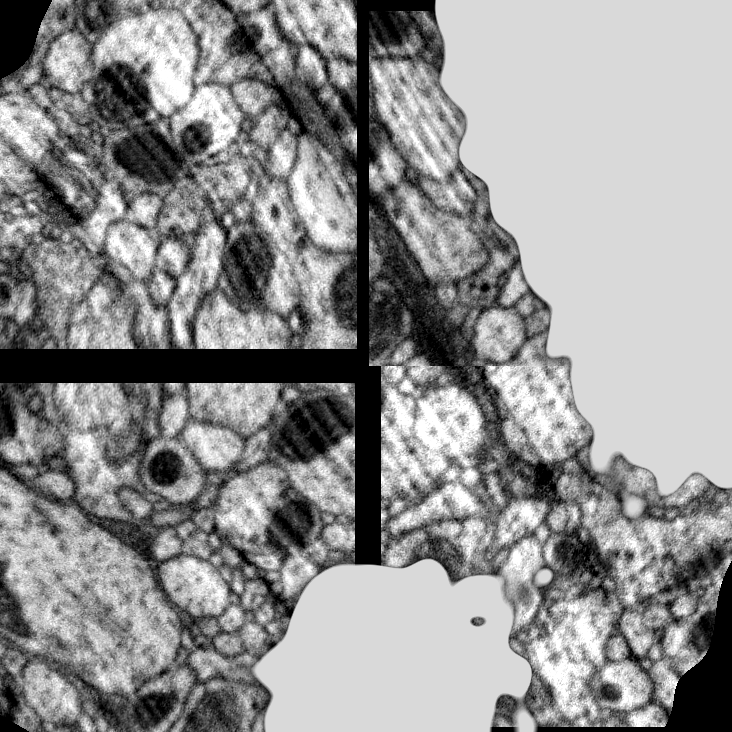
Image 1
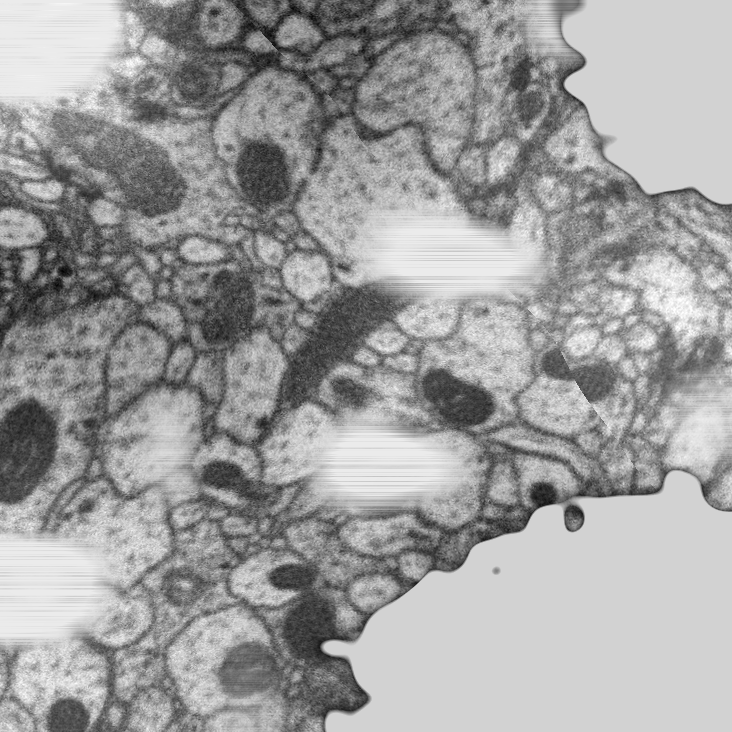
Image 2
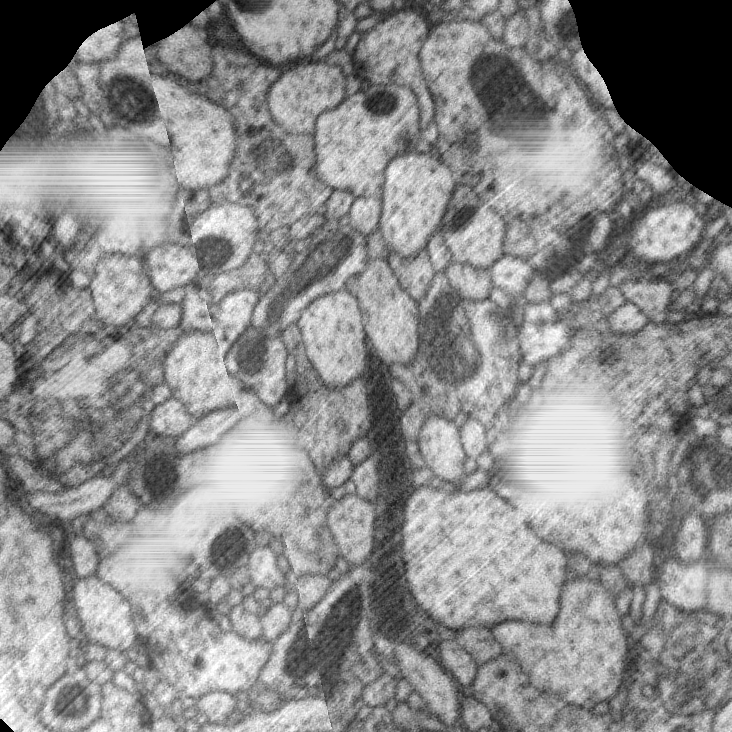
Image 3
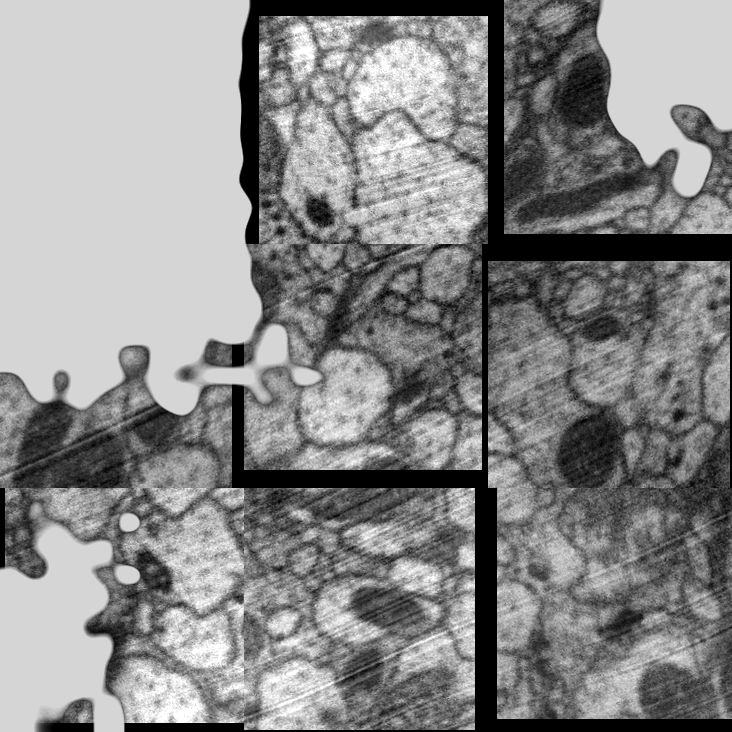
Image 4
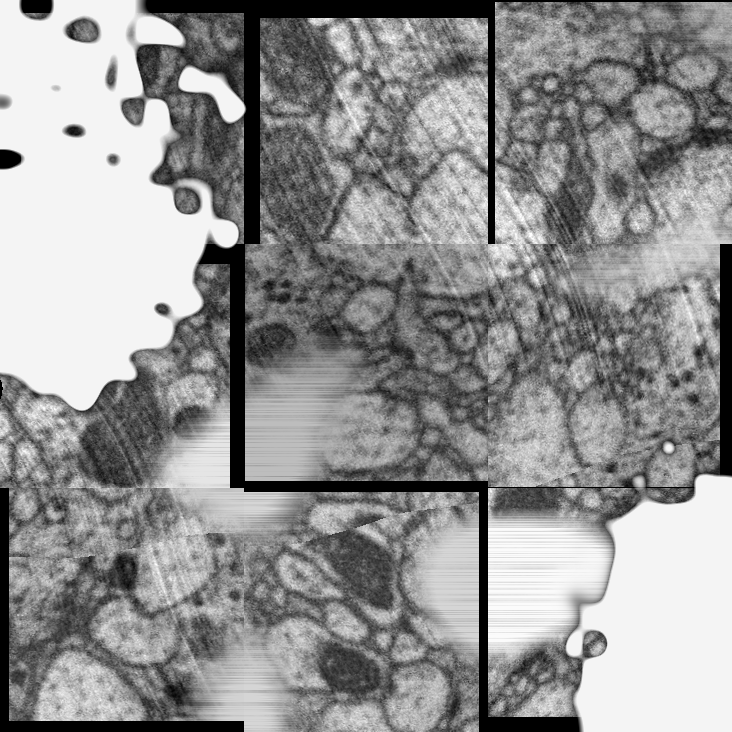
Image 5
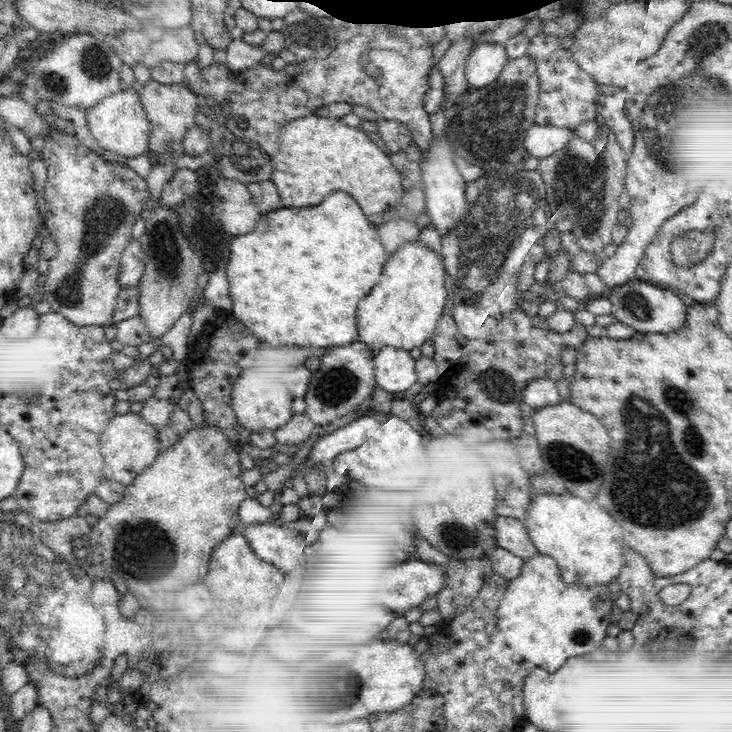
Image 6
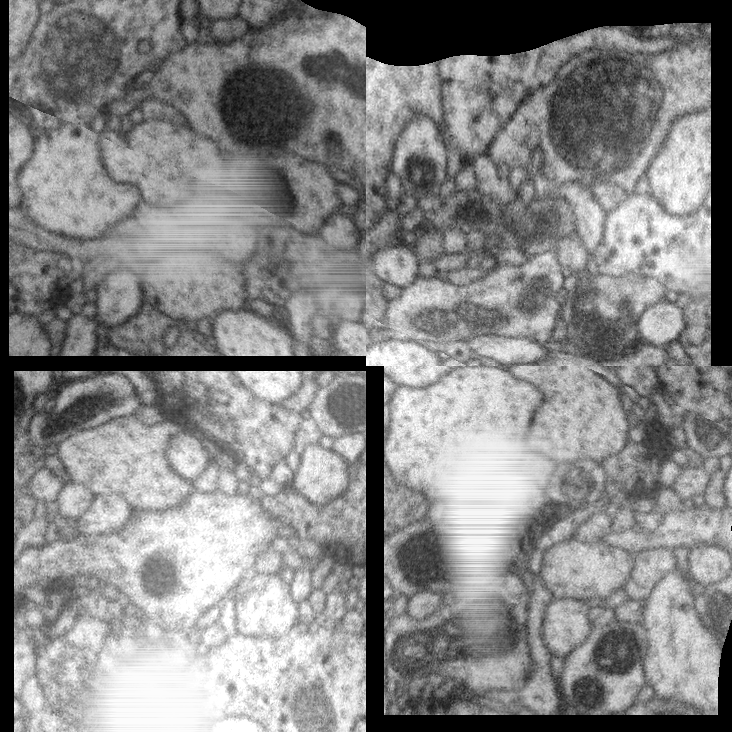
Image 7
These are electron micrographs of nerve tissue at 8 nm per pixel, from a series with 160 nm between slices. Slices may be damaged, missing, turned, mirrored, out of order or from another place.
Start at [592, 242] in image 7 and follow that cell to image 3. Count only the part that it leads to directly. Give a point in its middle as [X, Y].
[692, 533]

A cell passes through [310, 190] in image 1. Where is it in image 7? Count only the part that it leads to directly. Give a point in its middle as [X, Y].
[255, 347]

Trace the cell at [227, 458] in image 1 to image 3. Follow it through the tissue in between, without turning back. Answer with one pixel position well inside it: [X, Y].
[170, 418]

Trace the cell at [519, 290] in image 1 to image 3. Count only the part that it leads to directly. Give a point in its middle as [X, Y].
[539, 342]

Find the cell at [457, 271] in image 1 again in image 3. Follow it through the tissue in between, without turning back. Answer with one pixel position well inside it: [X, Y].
[390, 321]

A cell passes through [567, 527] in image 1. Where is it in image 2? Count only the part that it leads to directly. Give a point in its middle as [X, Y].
[500, 159]

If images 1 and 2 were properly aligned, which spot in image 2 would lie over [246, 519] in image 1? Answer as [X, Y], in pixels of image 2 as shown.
[571, 405]

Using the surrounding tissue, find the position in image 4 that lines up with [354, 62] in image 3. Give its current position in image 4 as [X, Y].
[134, 611]

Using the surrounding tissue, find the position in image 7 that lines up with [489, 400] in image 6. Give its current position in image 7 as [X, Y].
[301, 253]

